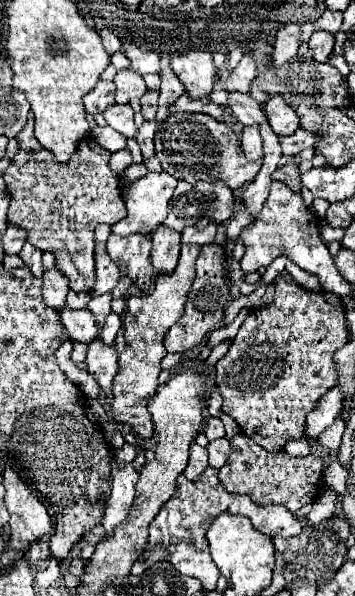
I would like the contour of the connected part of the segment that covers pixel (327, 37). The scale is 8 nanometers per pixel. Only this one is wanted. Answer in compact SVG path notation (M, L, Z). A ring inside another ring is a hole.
M315 32L309 38L309 48L313 52L313 60L327 62L335 46L335 36L331 32Z

